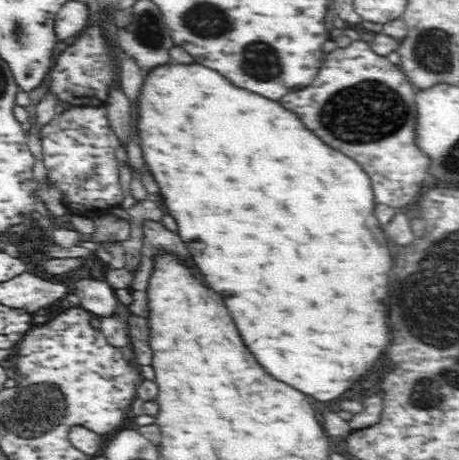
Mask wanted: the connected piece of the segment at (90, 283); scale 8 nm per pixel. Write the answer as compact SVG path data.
M81 277L74 283L76 295L82 297L80 303L86 311L95 317L110 317L116 313L118 298L115 289L108 282L94 278Z

